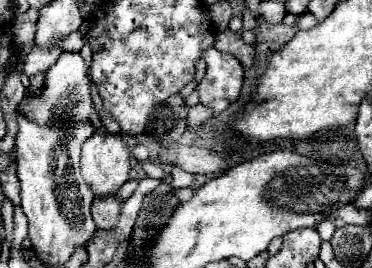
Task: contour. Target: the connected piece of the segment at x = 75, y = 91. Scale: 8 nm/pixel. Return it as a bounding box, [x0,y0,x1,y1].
[18,51,94,124]

